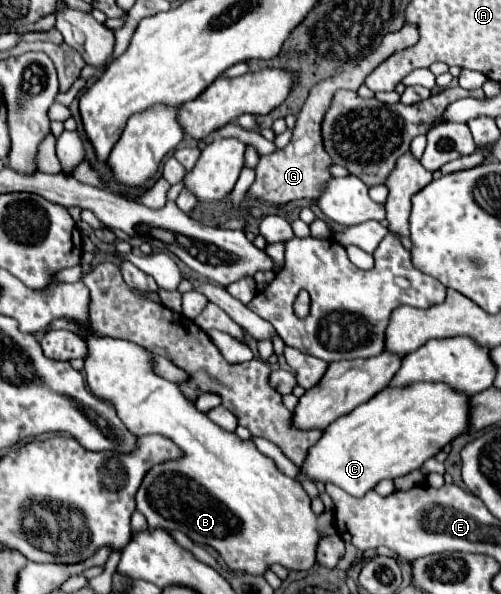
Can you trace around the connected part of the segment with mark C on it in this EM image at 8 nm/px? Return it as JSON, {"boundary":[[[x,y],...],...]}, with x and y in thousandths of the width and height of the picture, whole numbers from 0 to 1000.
{"boundary":[[[832,645],[808,655],[764,655],[745,672],[717,682],[701,695],[677,702],[649,722],[641,739],[613,759],[589,810],[605,813],[609,806],[617,806],[625,813],[645,816],[665,813],[705,837],[725,837],[733,827],[749,823],[756,810],[792,806],[824,790],[836,790],[852,773],[876,763],[912,732],[928,729],[936,719],[932,672],[936,668],[924,668],[924,662],[896,658],[892,648],[880,645]]]}

